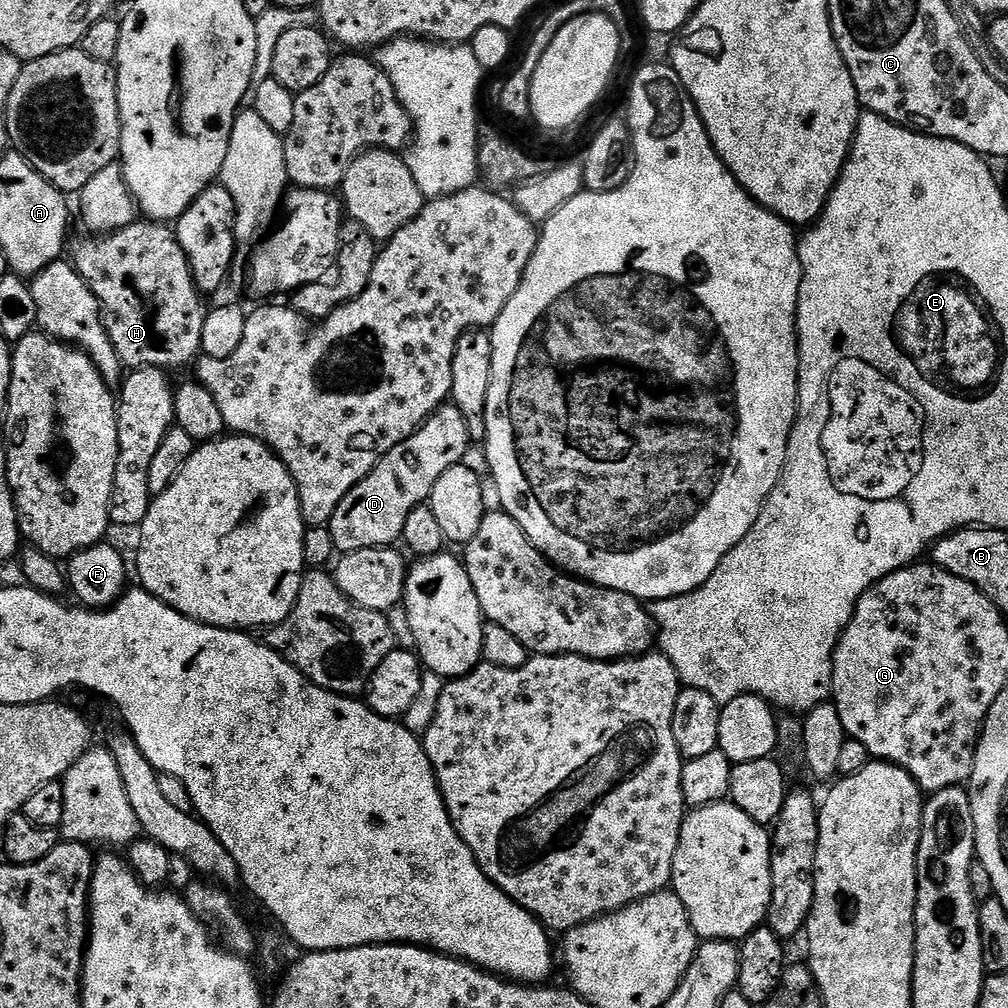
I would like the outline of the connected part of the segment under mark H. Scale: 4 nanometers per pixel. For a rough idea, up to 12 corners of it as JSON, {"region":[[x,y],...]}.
{"region":[[167,223],[70,252],[121,365],[184,368],[209,305]]}

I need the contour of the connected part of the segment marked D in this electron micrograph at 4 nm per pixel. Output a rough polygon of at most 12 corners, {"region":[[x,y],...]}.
{"region":[[441,404],[326,525],[337,553],[387,548],[472,435]]}

